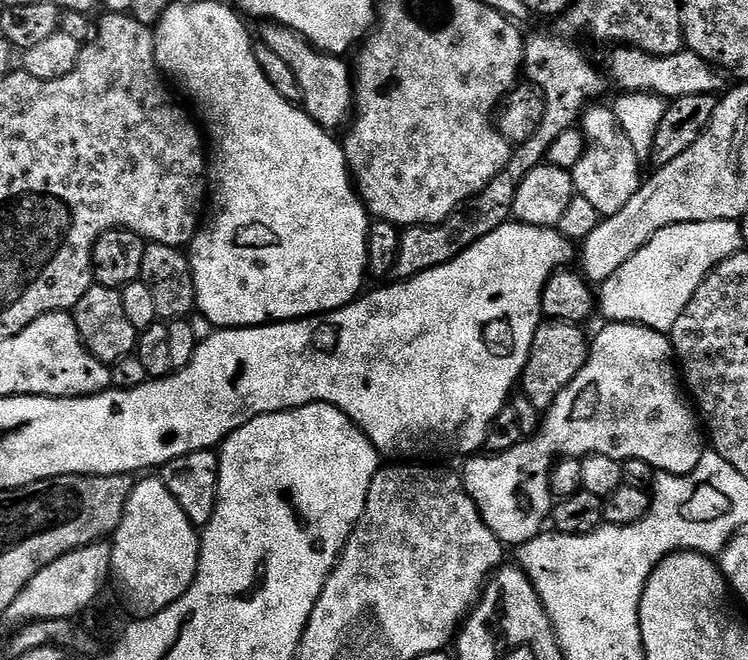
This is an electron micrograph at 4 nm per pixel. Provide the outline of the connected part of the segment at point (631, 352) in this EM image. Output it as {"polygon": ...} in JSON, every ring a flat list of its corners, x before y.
{"polygon":[[608,322,604,326,591,341,588,360,574,382,570,382,570,386,566,386,566,390,562,390,562,394,558,394,556,401,543,413,540,431,536,435,527,437,526,442,505,452,476,454,463,461,464,488,478,506,486,526,490,526,505,546,519,546,545,531,554,503,550,474,561,458,605,456,621,462,641,460,657,473,689,476,704,457,706,436,674,367,671,339,665,333,642,324]]}

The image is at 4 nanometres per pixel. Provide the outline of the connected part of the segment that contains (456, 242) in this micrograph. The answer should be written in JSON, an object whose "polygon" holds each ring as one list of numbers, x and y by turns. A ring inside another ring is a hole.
{"polygon":[[544,32,529,35,524,41,523,75,527,83,538,88,544,95,544,114,538,130,530,134,525,144,517,144,512,149,512,156,502,172,492,179,481,192,473,196,467,206,452,213,447,221,431,226,408,226,400,234,400,253,396,263,395,275,400,280,409,280,431,268,450,262,458,254,470,250,474,242,494,234,498,226,513,219,514,198,518,186,526,182,526,174,539,164,545,163,548,148,554,141,571,128,581,123,586,109,604,92,606,76,588,61,588,56,576,44,563,40,560,36,547,36]]}

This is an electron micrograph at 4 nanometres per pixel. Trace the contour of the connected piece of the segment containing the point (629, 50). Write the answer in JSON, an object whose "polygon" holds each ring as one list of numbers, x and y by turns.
{"polygon":[[616,46,611,51,606,72,611,83,613,80,624,92,651,92,653,96,663,96,665,101,671,102,690,94,710,96,725,91,725,77,693,52,681,50,669,56,651,56,631,46]]}

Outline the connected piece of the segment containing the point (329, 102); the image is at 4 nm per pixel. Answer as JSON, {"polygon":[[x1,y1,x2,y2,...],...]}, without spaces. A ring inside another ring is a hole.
{"polygon":[[264,22,259,26,259,43,270,46,270,50,279,54,286,61,286,66,294,70,294,78,298,78,300,87,300,104,308,117,326,129,343,129,354,112,354,78,349,65,347,68,345,61,339,56,318,51,309,40,303,40,297,32,291,32,286,26,275,22]]}

